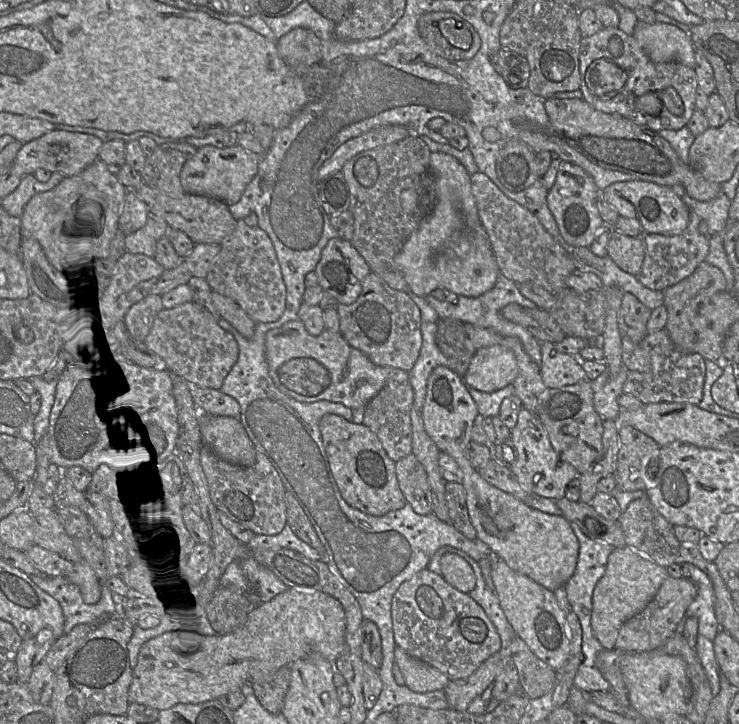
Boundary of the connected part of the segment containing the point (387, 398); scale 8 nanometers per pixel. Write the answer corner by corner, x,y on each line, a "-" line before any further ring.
388,382
365,406
362,424
379,439
388,457
397,462
412,454
411,409
414,391
410,383

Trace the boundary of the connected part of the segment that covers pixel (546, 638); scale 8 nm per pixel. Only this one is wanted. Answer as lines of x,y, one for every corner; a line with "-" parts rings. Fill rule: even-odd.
496,556
491,564
490,575
500,607
516,635
539,659
555,671
558,670
569,655
570,635
566,617
559,607
554,593
529,577
512,570

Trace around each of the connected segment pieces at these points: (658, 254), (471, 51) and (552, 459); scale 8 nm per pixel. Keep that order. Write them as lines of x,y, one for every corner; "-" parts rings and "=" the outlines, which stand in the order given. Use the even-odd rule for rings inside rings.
690,211
688,226
678,235
643,234
645,256
642,269
637,275
640,283
651,290
664,291
690,276
697,266
705,261
709,244
705,235
698,231
700,220
694,211
=
428,12
420,16
418,20
418,31
427,46
438,56
449,62
470,60
474,57
481,46
481,40
476,32
472,30
472,43
468,49
461,50
448,43
441,34
438,24
441,20
452,18
462,21
461,17
452,12
=
522,408
515,427
511,429
510,440
516,449
516,459
510,469
520,486
529,494
552,500
564,498
568,483
579,474
571,464
559,458
537,415

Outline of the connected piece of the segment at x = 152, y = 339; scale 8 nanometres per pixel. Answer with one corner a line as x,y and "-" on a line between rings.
195,302
162,309
143,342
137,344
140,350
155,355
171,375
202,388
219,389
238,357
238,345
232,334
219,327
215,318

